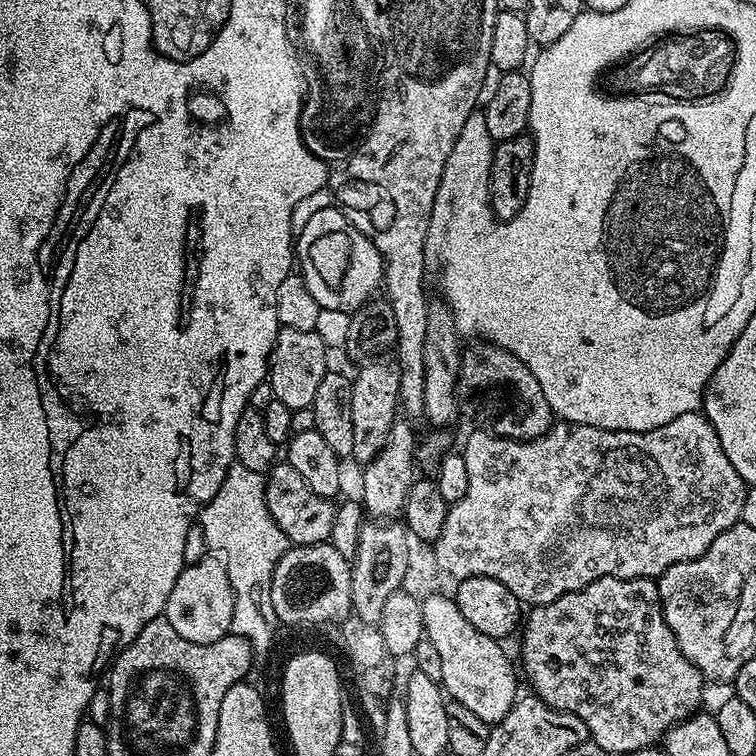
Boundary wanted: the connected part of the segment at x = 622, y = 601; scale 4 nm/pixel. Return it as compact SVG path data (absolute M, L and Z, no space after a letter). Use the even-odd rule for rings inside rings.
M613 576L598 578L587 584L582 590L562 594L562 598L549 604L535 605L529 612L532 613L529 616L527 613L522 624L524 637L520 640L520 660L524 663L524 672L528 675L529 682L532 683L531 691L548 708L582 718L582 722L586 722L586 730L591 740L598 742L598 746L602 746L602 750L606 750L609 754L616 754L616 752L626 754L630 750L642 750L659 745L663 741L664 735L675 724L681 724L685 718L701 707L700 699L703 698L704 687L706 687L704 675L691 664L686 658L686 654L682 654L682 650L666 622L664 611L660 609L660 589L655 579L623 580Z

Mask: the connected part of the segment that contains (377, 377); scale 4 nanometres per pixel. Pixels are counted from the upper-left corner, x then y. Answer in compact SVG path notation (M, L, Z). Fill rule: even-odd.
M372 358L359 365L360 373L352 380L352 397L350 398L350 415L354 421L354 450L353 461L367 462L373 460L386 446L386 438L390 436L390 426L394 426L398 419L398 405L400 403L400 365L391 359Z

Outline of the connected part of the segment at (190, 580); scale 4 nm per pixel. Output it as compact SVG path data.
M208 554L208 557L200 559L196 565L185 567L167 598L164 617L178 636L188 642L205 645L229 635L233 620L233 592L228 571L220 557Z

